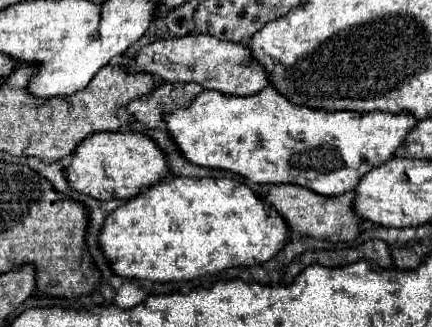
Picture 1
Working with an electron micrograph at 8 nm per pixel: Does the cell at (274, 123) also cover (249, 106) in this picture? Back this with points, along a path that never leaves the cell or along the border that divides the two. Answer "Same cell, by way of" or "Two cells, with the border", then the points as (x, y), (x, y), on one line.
Same cell, by way of (252, 119)

